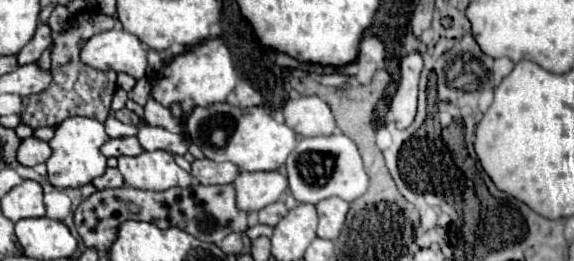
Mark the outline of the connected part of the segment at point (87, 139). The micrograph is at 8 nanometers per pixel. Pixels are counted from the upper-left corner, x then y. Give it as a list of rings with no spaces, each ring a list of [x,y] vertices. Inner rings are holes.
[[[68,117],[66,121],[62,121],[54,131],[54,137],[50,139],[52,155],[46,159],[48,183],[66,189],[66,187],[82,187],[90,183],[94,177],[100,177],[106,171],[106,157],[100,153],[100,147],[108,139],[110,137],[106,135],[104,125],[98,123],[96,119]]]

